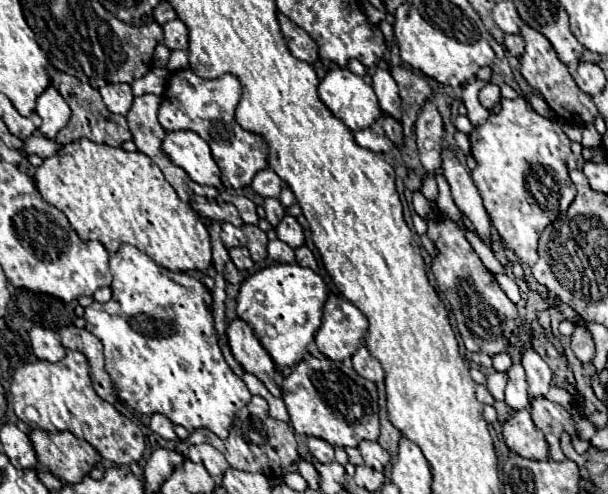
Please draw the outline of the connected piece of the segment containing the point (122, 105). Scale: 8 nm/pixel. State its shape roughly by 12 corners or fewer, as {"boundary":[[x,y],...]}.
{"boundary":[[107,84],[101,98],[113,114],[133,104],[131,84]]}

